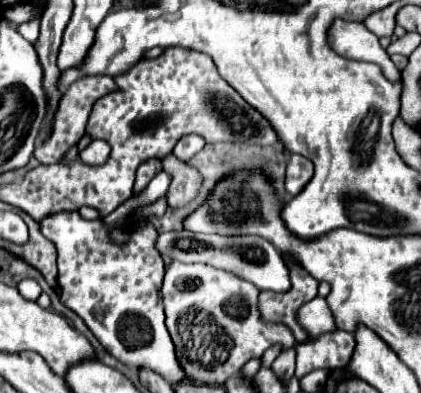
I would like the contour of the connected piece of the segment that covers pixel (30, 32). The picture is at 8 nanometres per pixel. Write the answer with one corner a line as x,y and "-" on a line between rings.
37,18
32,21
18,25
17,32
19,32
21,36
23,36
23,38
29,40
29,42
33,42
33,44
35,44
39,37
39,27
40,18

